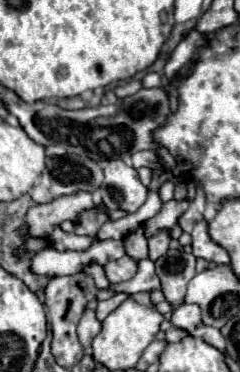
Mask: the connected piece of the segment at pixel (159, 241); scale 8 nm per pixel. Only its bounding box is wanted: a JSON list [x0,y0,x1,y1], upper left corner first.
[149,232,169,260]

